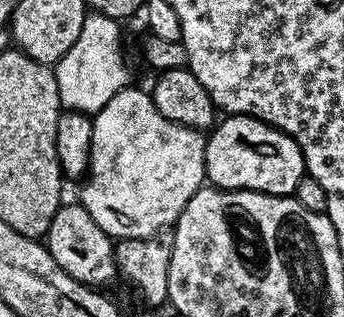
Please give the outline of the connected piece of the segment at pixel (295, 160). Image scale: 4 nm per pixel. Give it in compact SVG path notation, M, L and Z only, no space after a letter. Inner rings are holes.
M227 115L225 119L223 124L215 123L206 136L206 180L213 187L228 190L252 190L273 196L297 193L306 163L294 139L255 116Z

